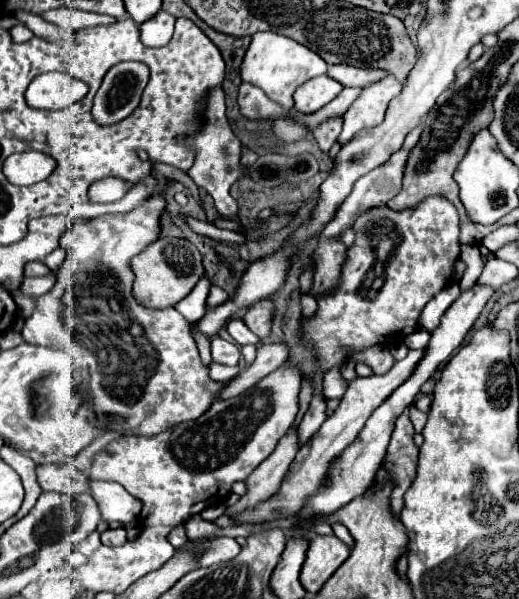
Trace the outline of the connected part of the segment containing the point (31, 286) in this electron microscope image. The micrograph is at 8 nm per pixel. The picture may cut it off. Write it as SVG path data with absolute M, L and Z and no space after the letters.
M49 274L47 276L37 276L37 278L25 278L21 284L21 290L29 296L41 296L49 292L53 284L49 284Z

